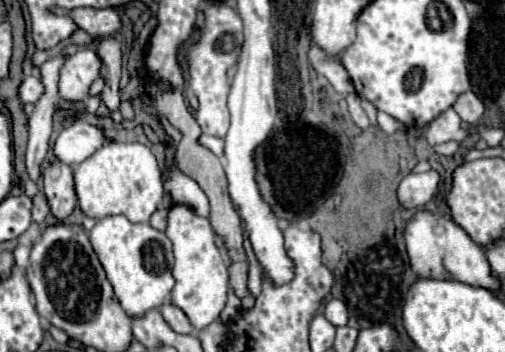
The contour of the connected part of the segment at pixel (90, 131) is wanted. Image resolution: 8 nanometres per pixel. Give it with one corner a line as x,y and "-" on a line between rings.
77,120
73,126
65,128
55,140
55,156
57,160
77,166
87,160
95,150
109,144
111,140
105,136
103,128
89,124
87,120

